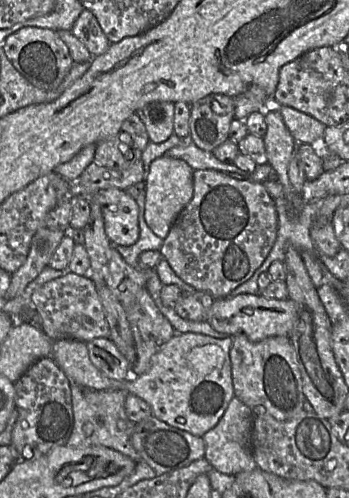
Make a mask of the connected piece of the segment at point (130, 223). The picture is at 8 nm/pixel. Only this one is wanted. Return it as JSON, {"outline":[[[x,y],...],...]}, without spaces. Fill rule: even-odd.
{"outline":[[[118,188],[98,192],[106,235],[113,245],[131,246],[139,238],[139,206]]]}

